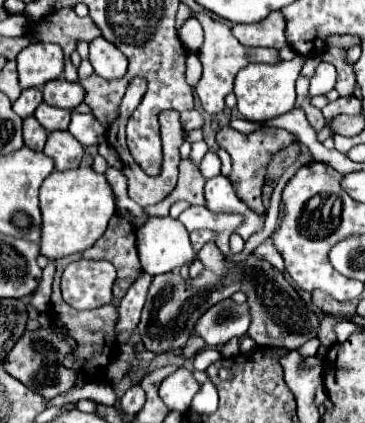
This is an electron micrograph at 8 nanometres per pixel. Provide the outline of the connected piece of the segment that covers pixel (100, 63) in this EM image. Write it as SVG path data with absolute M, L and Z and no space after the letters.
M98 37L90 43L90 63L94 67L94 73L102 79L120 79L128 69L124 53L104 37Z

